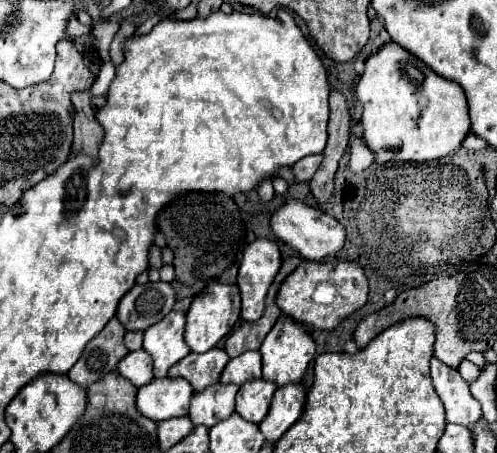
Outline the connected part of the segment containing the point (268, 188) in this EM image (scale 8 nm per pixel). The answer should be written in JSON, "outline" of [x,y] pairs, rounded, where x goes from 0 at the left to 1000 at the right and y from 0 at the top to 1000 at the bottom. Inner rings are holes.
{"outline":[[[531,395],[529,400],[525,400],[525,404],[519,408],[515,417],[515,424],[519,426],[519,430],[531,448],[543,448],[553,435],[547,397]]]}

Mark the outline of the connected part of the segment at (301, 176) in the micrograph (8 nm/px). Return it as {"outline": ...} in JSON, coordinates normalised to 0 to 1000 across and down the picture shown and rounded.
{"outline":[[[622,342],[610,355],[602,355],[602,364],[590,369],[590,382],[594,382],[598,400],[626,400],[626,391],[642,373],[646,355],[650,355],[650,342]]]}

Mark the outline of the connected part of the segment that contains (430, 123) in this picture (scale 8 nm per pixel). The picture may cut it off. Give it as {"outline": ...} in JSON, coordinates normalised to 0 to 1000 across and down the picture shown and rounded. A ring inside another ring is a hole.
{"outline":[[[775,95],[759,121],[746,121],[734,139],[734,157],[714,188],[714,214],[730,227],[730,307],[738,311],[742,329],[759,342],[759,360],[779,355],[871,355],[887,351],[911,333],[920,333],[948,289],[944,241],[940,241],[940,210],[932,192],[915,179],[879,166],[867,148],[859,148],[847,130],[827,121],[799,95]]]}

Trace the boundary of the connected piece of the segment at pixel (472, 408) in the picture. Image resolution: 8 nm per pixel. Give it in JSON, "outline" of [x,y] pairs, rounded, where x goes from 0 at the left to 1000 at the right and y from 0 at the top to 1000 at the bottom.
{"outline":[[[871,788],[867,832],[871,854],[895,894],[903,934],[944,943],[968,925],[968,894],[948,876],[944,845],[932,841],[920,815],[907,815]]]}

